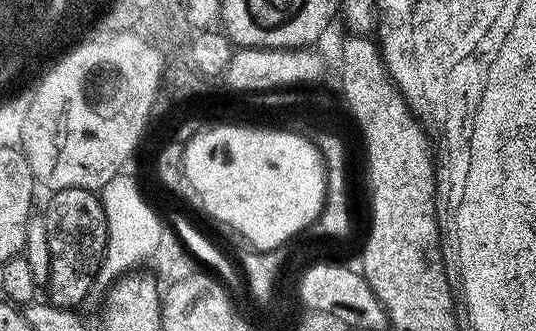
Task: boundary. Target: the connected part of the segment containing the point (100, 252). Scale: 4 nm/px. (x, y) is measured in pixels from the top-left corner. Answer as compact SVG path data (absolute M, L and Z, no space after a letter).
M84 188L55 190L49 197L50 203L47 204L46 211L44 211L44 217L50 231L50 255L52 256L48 302L49 305L58 306L62 310L72 310L81 307L81 302L90 298L89 289L92 288L92 282L101 267L102 258L105 256L107 234L104 208L99 195L95 191Z

